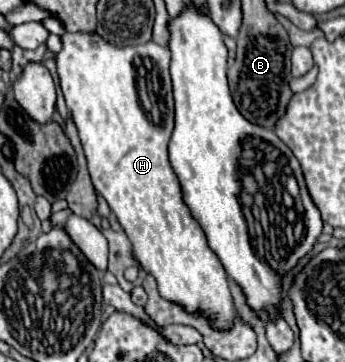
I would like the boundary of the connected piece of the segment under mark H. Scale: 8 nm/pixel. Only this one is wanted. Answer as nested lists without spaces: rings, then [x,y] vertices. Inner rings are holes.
[[[96,32],[62,34],[62,50],[56,54],[56,68],[60,74],[60,86],[70,108],[72,120],[78,128],[86,160],[90,164],[90,176],[94,188],[106,198],[110,210],[116,214],[126,236],[132,240],[134,256],[146,272],[158,282],[162,298],[182,304],[188,312],[202,312],[212,320],[218,330],[232,326],[236,316],[228,278],[218,256],[208,248],[200,224],[192,220],[192,212],[180,196],[180,182],[172,172],[168,160],[168,140],[174,128],[174,98],[170,82],[170,52],[156,42],[116,48],[104,42]]]

